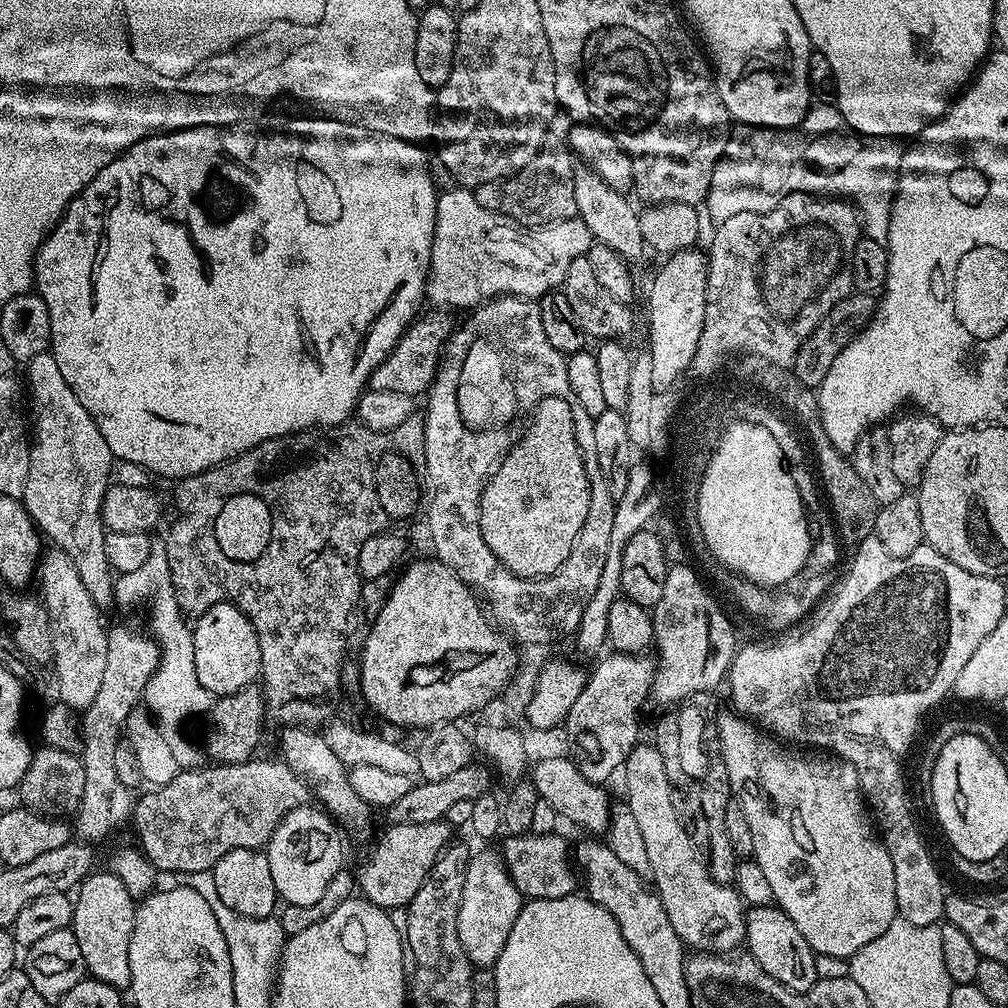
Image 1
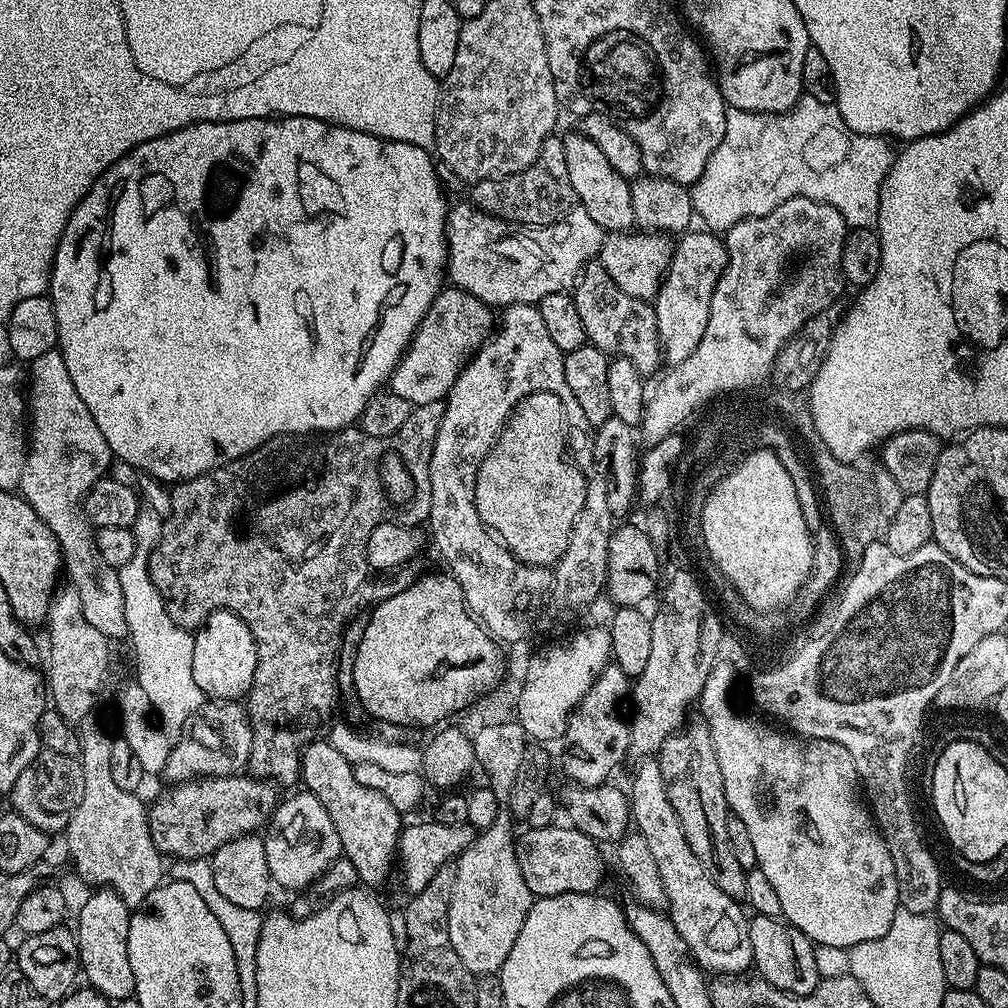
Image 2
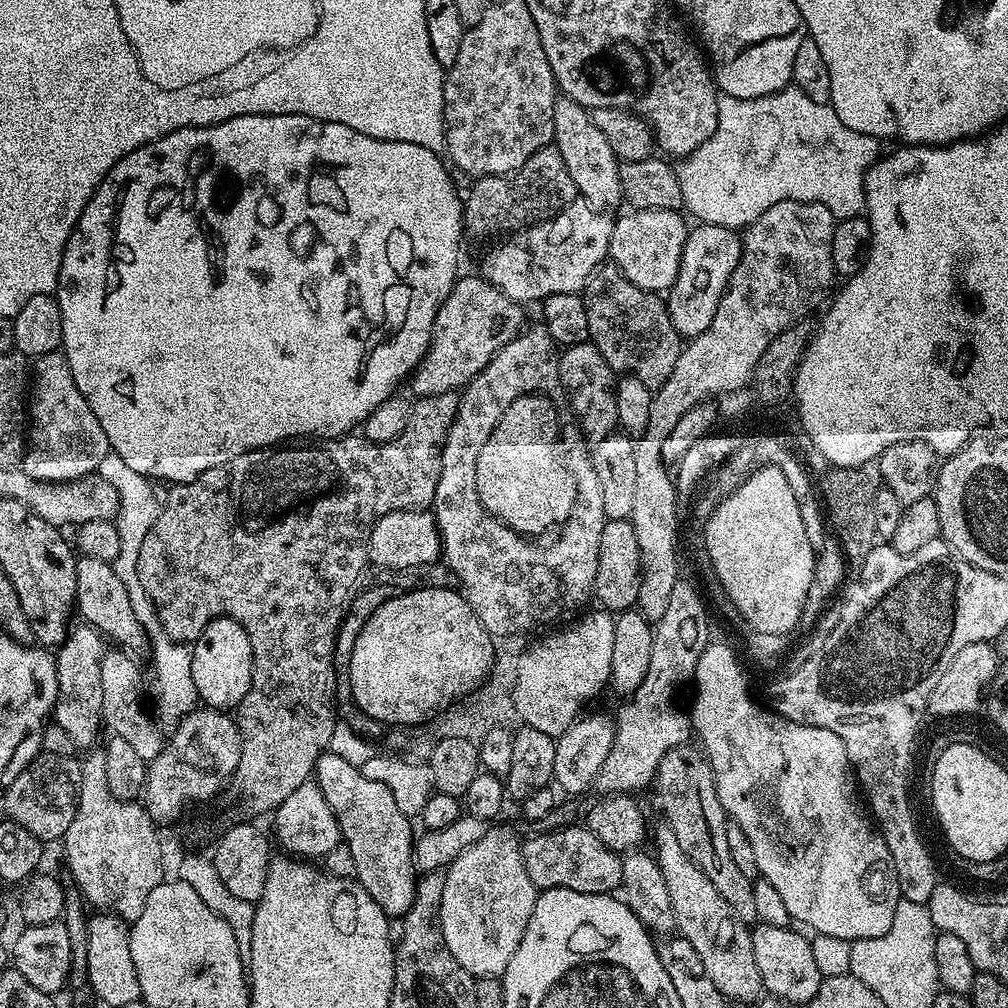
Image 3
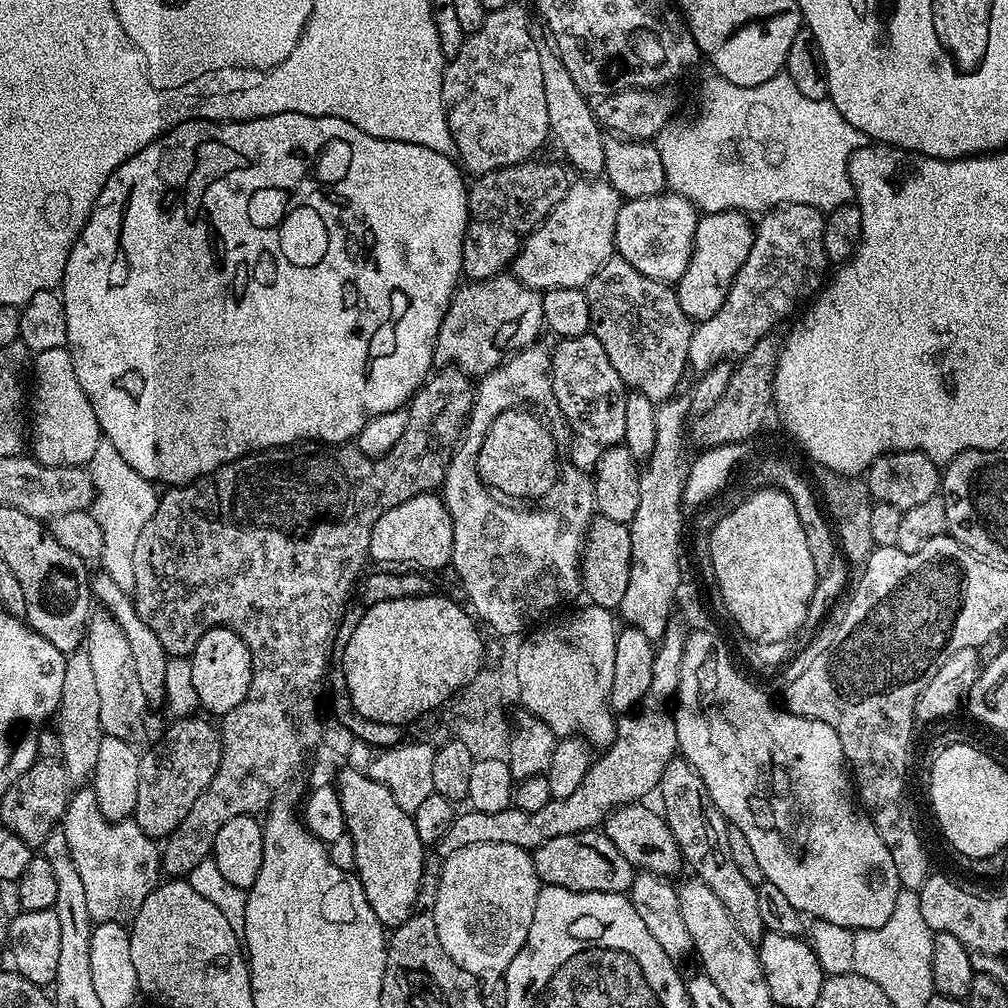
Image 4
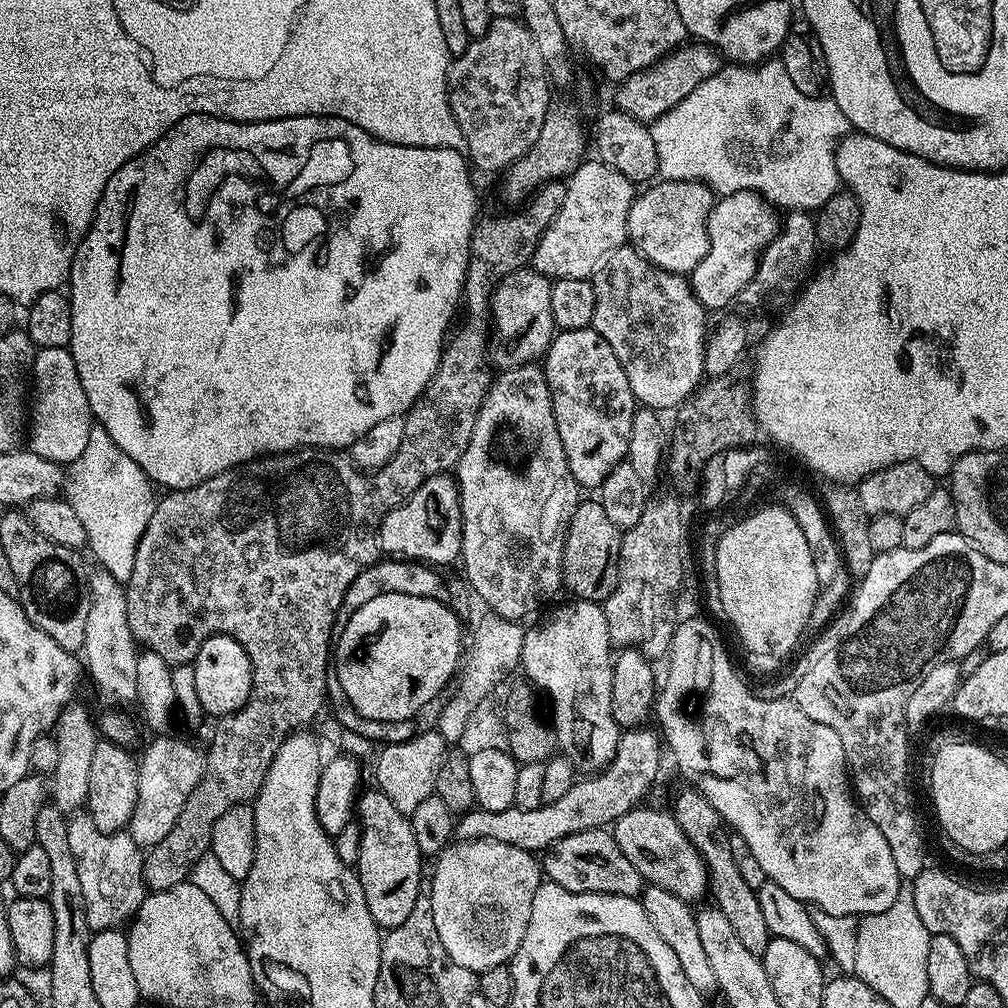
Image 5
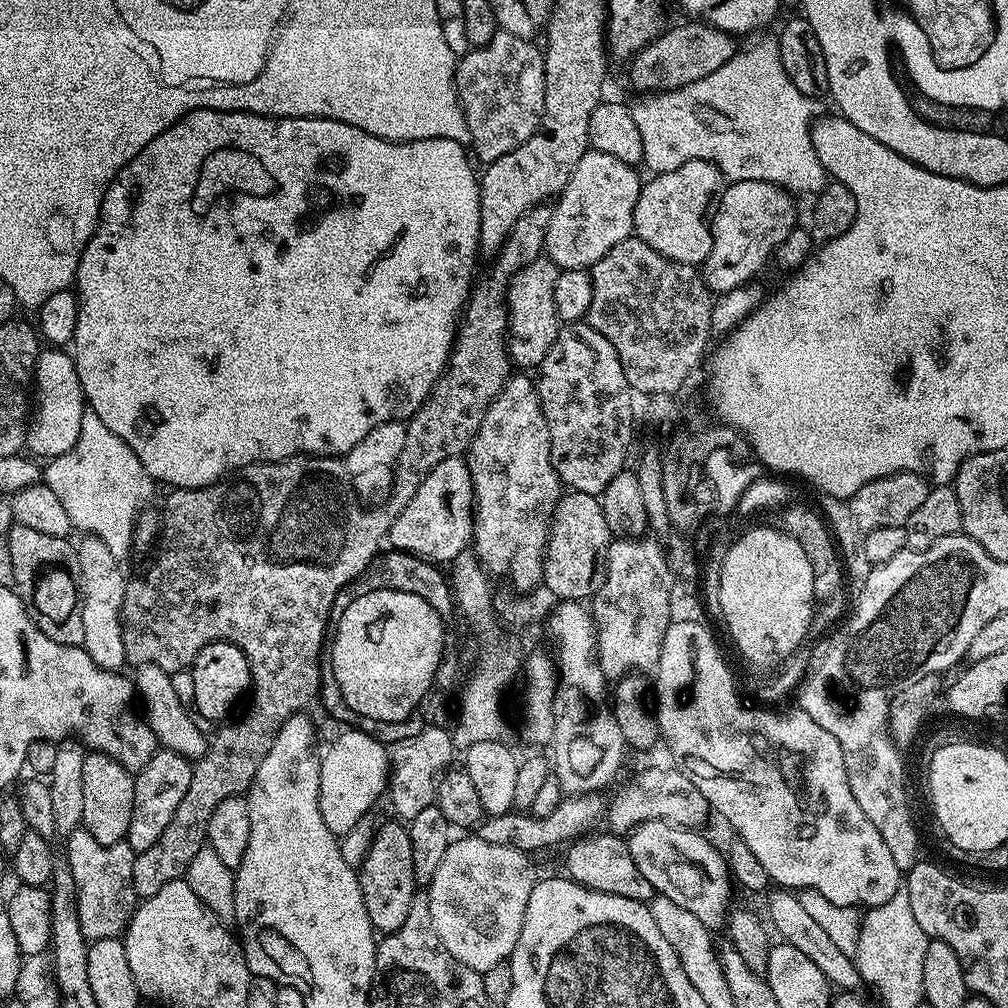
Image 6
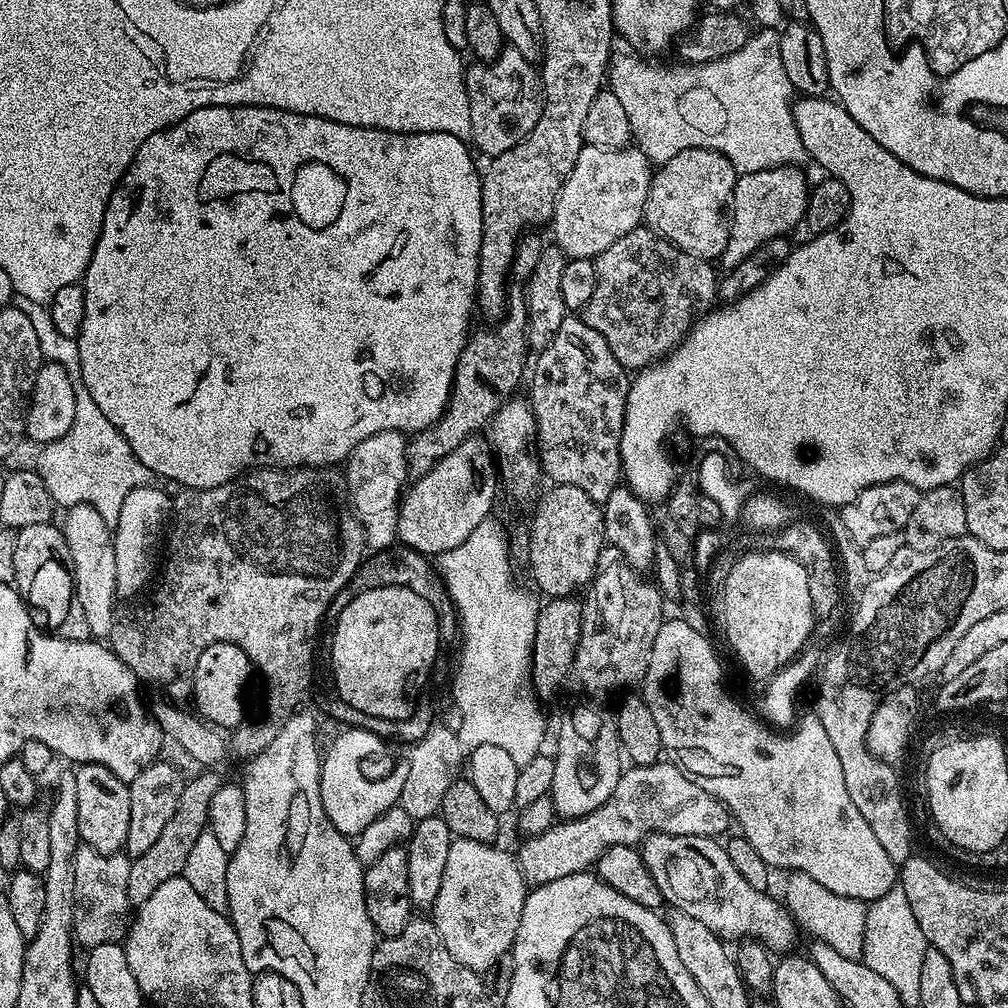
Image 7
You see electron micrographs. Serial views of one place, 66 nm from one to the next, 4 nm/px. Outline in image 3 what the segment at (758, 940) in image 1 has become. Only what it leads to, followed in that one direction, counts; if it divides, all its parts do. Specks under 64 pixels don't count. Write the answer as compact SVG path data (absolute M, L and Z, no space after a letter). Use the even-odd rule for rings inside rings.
M757 923L751 929L754 946L754 962L758 962L758 974L762 974L765 993L769 997L784 1000L790 1006L802 1006L814 998L820 989L821 975L814 962L812 941L803 931L789 926L770 926Z

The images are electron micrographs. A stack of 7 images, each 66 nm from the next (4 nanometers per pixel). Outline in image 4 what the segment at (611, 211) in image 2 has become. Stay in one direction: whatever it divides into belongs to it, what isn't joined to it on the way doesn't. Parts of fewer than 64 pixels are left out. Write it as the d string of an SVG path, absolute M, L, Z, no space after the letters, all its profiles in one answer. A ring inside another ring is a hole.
M551 43L540 44L540 57L542 58L542 86L546 89L546 114L550 114L551 139L560 143L565 156L563 159L573 169L576 167L580 174L588 178L599 177L604 171L606 136L596 120L593 105L589 97L583 96L578 86L574 86L574 78L570 78L570 70L566 70L562 58Z

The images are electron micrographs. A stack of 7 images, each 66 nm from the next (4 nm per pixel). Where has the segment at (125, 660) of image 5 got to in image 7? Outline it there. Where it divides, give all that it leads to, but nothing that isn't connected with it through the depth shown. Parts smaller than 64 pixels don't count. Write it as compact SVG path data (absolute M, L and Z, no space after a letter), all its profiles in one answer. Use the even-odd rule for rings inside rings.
M75 504L63 515L62 531L66 538L66 546L70 546L76 597L78 602L82 602L82 614L86 614L89 637L107 638L110 634L110 622L118 607L114 578L113 529L98 514L98 510L94 510L89 504Z

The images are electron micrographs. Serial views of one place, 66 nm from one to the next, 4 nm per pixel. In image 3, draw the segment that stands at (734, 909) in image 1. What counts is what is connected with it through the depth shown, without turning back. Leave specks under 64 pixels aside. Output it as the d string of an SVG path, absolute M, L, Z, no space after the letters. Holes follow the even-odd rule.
M660 822L660 825L654 828L654 836L655 832L654 855L658 866L662 866L662 875L666 877L666 886L670 893L670 906L674 906L676 932L684 937L687 947L693 953L696 951L700 955L701 965L699 964L699 967L704 975L710 978L710 982L714 982L714 986L724 995L725 1000L729 1002L741 1000L742 1003L751 1005L765 995L765 990L762 974L758 974L758 962L754 962L754 946L749 925L737 918L730 902L726 902L726 898L722 898L722 894L718 894L714 882L710 882L710 878L706 878L706 874L702 874L702 870L698 870L698 866L694 866L694 862L686 854L686 850L682 850L682 845L674 835L674 830L670 830L670 826L666 822Z

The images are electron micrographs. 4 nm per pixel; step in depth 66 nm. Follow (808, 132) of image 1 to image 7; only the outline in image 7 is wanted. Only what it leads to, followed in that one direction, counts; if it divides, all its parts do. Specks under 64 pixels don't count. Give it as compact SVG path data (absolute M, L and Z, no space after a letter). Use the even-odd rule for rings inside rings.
M760 34L764 36L749 35L746 46L742 50L734 50L721 60L712 60L708 64L689 64L680 66L684 68L659 68L656 62L649 62L636 54L627 54L628 56L613 55L608 62L608 74L606 77L607 87L622 102L622 107L626 110L626 118L630 118L632 127L632 140L637 147L640 147L646 154L648 160L656 166L670 162L674 154L682 154L682 150L687 148L709 148L715 152L721 152L731 164L736 168L737 173L757 172L758 170L770 170L771 168L783 168L785 166L803 165L806 160L806 153L802 146L802 138L798 126L794 122L792 105L794 103L794 89L790 78L786 78L786 66L782 66L782 50L780 49L780 38L776 34Z

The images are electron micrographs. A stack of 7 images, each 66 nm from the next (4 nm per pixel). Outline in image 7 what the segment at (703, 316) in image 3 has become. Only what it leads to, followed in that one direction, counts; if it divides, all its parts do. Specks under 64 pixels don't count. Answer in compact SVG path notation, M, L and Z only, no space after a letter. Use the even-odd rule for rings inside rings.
M785 166L737 175L736 185L730 197L728 241L726 250L719 258L719 263L725 264L725 269L739 266L744 259L750 258L771 239L787 237L791 228L804 224L810 180L807 180L800 171L799 167Z

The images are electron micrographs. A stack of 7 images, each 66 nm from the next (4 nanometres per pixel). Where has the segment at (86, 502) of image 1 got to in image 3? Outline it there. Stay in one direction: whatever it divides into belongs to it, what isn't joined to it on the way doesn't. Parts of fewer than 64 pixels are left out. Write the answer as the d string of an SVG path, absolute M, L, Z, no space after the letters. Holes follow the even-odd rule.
M63 351L35 357L34 367L30 372L30 403L26 412L30 417L30 431L26 436L22 467L27 476L62 484L66 480L80 480L84 476L91 476L99 469L102 458L106 458L110 451L108 439L106 434L102 434L102 426L98 426L98 418L94 418L94 410L90 410L90 402L86 402L86 398L82 398L78 391L74 374L70 374L70 366ZM80 556L76 561L76 577L78 586L76 587L76 608L79 619L83 623L93 627L100 633L101 637L109 641L117 640L121 649L129 653L137 654L149 647L150 636L145 625L134 618L134 606L130 606L130 594L126 594L126 586L118 579L118 574L112 569L111 564L102 562L102 558L90 558Z

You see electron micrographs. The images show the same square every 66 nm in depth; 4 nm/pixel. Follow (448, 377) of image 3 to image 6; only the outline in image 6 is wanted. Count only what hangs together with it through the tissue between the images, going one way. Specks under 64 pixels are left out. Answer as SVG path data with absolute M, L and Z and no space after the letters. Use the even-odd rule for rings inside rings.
M547 255L539 256L530 266L518 270L508 284L506 303L508 306L508 355L520 370L539 369L540 363L550 354L554 338L558 338L562 321L554 304L554 286L562 270Z

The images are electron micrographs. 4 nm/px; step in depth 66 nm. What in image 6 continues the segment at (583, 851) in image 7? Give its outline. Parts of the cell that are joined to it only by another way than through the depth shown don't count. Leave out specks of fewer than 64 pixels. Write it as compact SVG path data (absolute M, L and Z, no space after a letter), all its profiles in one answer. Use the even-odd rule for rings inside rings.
M679 767L644 768L629 784L624 784L606 808L606 824L616 834L627 834L642 822L661 820L682 828L699 829L710 817L708 799L694 786L691 776Z

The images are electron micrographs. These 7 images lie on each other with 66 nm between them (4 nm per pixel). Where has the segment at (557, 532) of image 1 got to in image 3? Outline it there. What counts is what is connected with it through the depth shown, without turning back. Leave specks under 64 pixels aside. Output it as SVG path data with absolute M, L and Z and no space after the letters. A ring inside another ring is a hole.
M528 394L512 402L498 420L484 442L475 466L478 496L485 509L501 523L521 535L539 536L561 527L575 509L577 481L554 456L555 443L560 435L558 412L555 404L545 395Z

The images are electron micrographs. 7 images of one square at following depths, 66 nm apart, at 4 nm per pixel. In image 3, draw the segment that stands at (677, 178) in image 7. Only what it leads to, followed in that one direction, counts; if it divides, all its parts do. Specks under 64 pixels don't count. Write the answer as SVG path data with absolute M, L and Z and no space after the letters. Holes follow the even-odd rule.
M638 208L628 210L625 216L617 215L610 234L608 260L634 286L647 292L667 293L674 278L678 278L682 250L690 231L689 221L680 214L675 208Z

